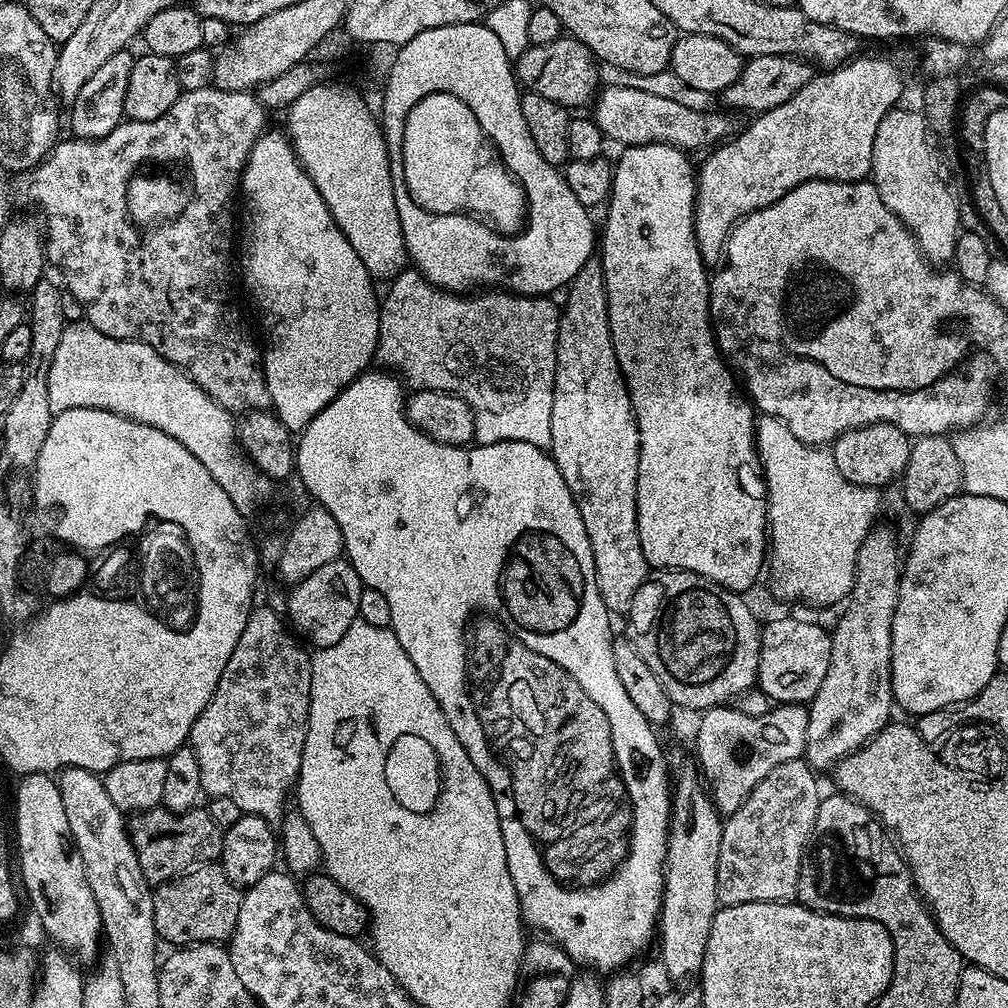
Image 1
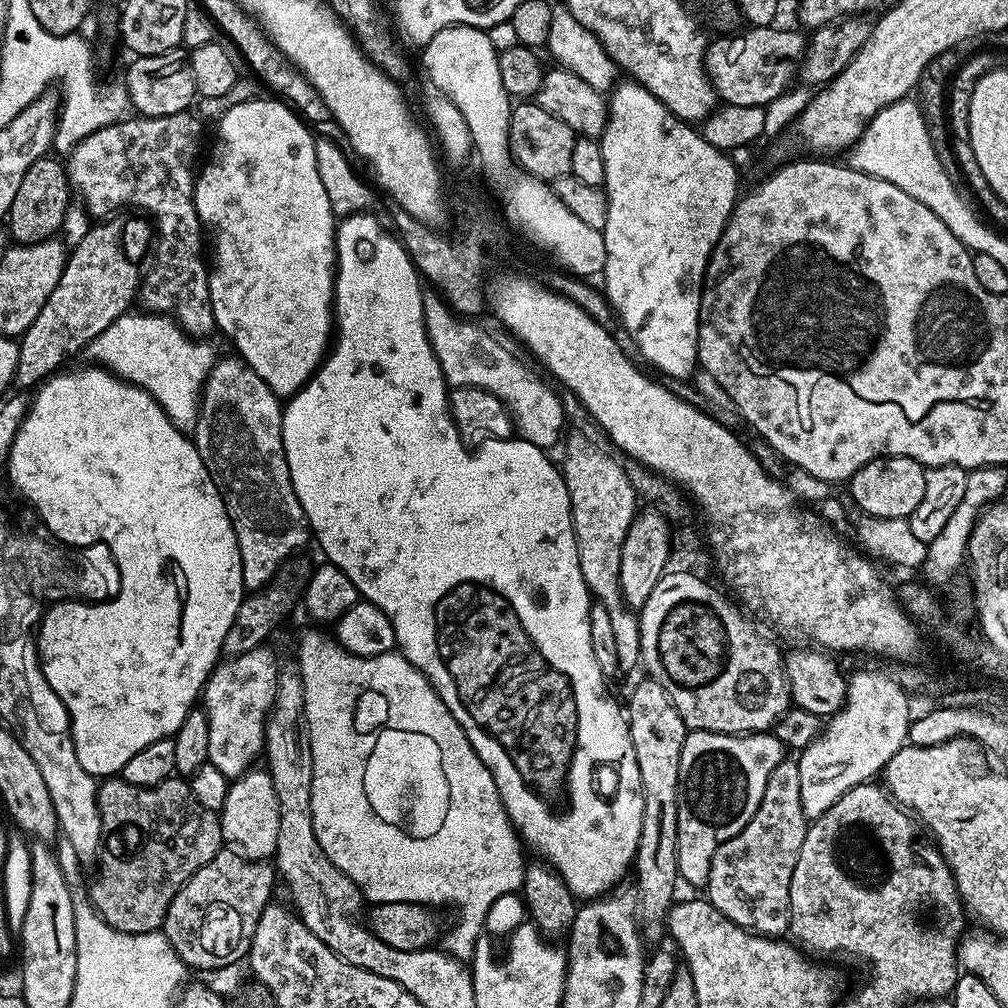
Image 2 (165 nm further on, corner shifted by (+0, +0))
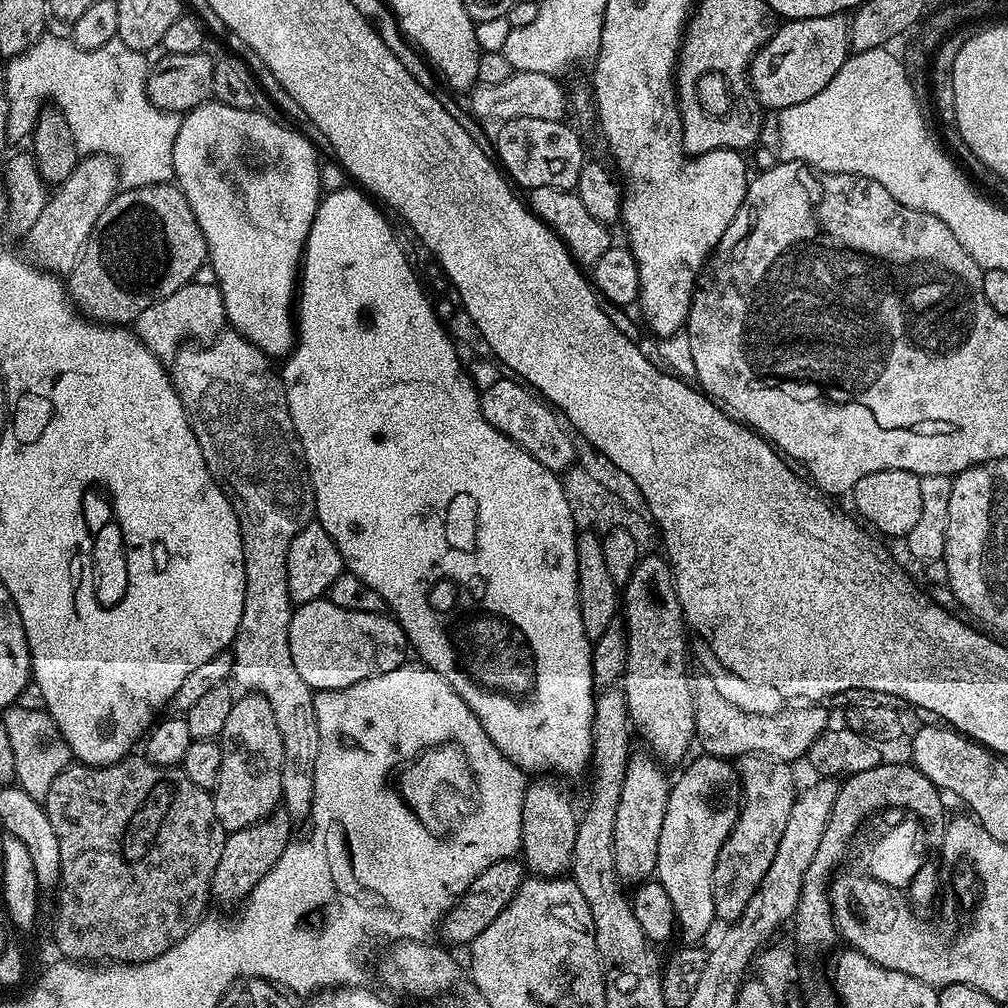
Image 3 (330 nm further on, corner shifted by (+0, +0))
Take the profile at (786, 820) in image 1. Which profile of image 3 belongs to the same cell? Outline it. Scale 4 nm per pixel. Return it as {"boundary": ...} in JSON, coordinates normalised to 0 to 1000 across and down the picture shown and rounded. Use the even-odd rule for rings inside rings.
{"boundary":[[[757,748],[733,751],[732,777],[736,787],[734,811],[714,841],[706,872],[711,914],[727,915],[734,912],[748,883],[752,883],[756,871],[760,871],[764,855],[768,855],[772,834],[780,823],[780,815],[784,815],[784,804],[792,789],[786,762],[785,757]]]}

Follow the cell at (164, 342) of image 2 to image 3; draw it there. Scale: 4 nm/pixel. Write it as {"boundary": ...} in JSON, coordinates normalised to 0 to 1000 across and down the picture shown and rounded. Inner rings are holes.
{"boundary":[[[191,280],[173,288],[160,298],[154,298],[133,318],[133,328],[142,341],[153,352],[160,355],[174,353],[184,339],[209,339],[218,332],[223,324],[222,301],[220,292],[213,281],[198,282]]]}

